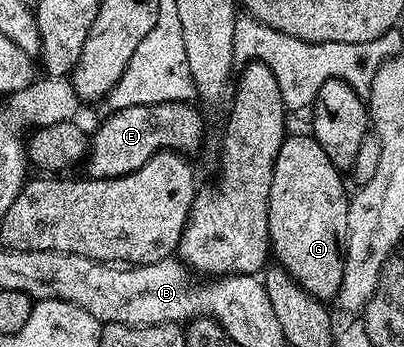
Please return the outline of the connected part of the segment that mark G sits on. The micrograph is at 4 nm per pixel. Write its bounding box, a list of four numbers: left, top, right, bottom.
[268,135,350,302]

